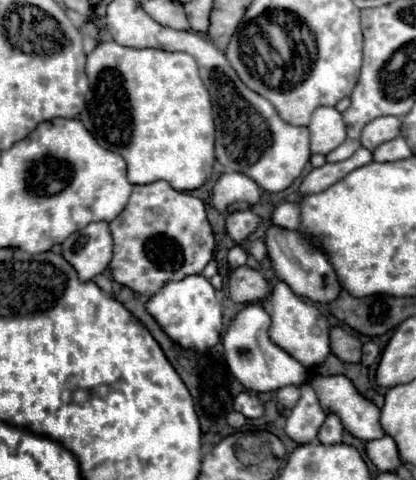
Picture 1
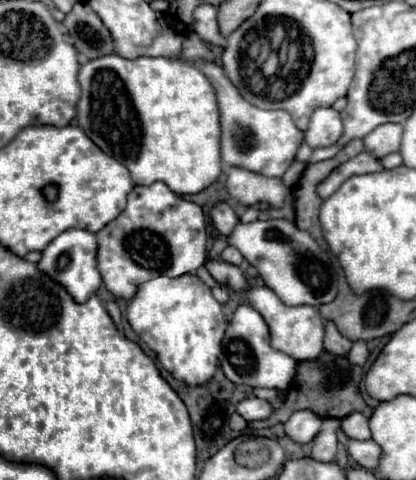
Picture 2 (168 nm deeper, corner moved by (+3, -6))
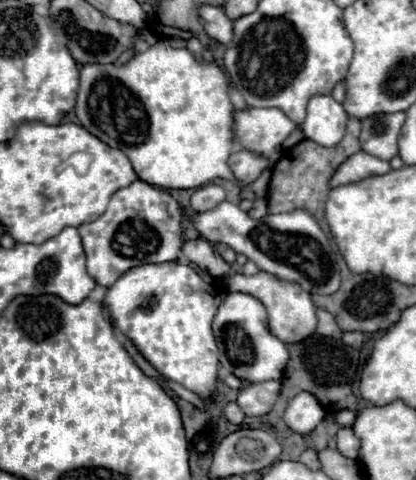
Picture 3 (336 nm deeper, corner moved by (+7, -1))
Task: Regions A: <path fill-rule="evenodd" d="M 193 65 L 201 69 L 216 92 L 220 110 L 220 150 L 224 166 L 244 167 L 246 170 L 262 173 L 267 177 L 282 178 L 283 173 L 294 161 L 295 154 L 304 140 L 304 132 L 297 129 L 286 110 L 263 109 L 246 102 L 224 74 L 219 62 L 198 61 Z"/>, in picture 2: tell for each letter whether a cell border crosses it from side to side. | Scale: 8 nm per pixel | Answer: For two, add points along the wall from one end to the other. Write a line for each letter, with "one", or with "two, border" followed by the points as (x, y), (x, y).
A: one

